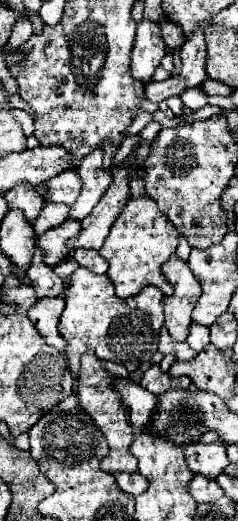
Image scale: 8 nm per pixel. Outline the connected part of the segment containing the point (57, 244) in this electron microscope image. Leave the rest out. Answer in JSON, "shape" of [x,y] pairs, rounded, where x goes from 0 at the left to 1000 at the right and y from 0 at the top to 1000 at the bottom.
{"shape":[[[265,426],[231,441],[206,441],[197,449],[164,453],[155,472],[181,476],[189,507],[231,511],[256,499],[273,499],[298,488],[298,480],[282,476],[282,461],[324,453],[332,445],[340,445],[340,426]]]}

